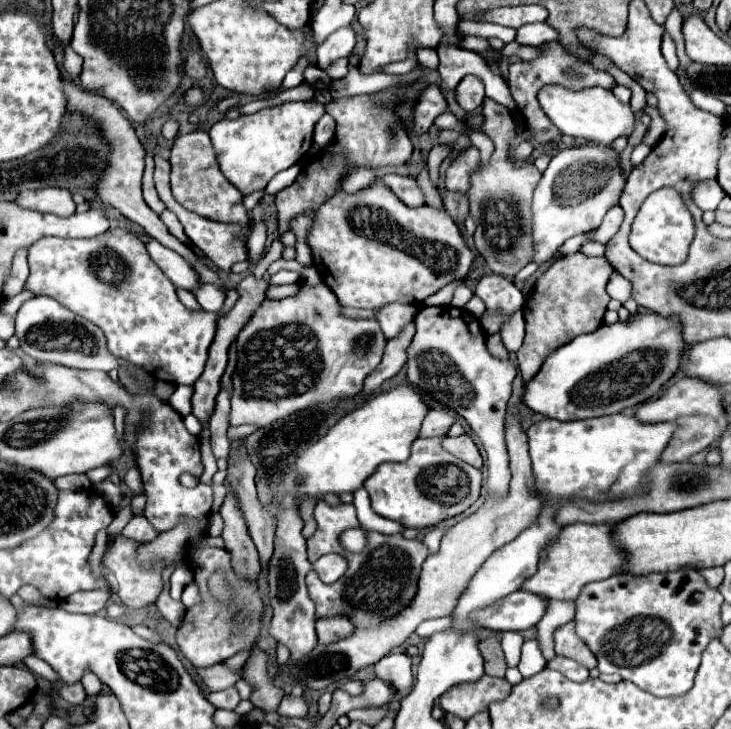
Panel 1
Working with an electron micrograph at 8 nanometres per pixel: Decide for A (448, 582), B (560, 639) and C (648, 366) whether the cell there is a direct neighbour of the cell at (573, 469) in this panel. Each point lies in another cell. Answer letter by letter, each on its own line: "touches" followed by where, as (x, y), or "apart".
A: touches (531, 466)
B: apart
C: touches (582, 419)

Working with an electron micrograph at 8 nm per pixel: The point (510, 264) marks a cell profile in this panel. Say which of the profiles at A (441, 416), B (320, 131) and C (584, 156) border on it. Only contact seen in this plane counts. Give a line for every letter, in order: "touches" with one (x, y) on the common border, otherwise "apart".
A: apart
B: apart
C: touches (532, 217)

